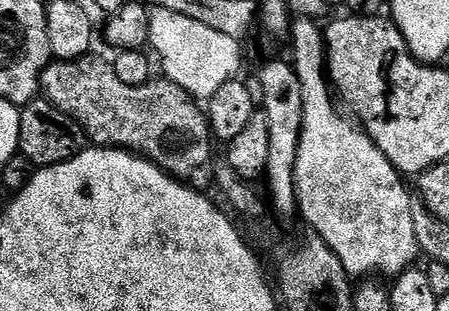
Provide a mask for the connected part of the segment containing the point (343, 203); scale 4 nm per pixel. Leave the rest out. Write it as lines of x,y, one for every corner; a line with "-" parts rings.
296,18
292,22
289,37
293,43
291,64
301,83
302,99
301,131
295,160
295,199
298,212
303,212
304,219
311,224
310,228
319,234
333,255
341,259
348,277
367,279
379,275
375,273
384,273
388,279
394,279
416,264
415,253
420,252
413,231
413,198
407,194
399,170
389,163
375,142
350,116
342,117
335,109
333,91
327,76
326,42
322,28
314,21

